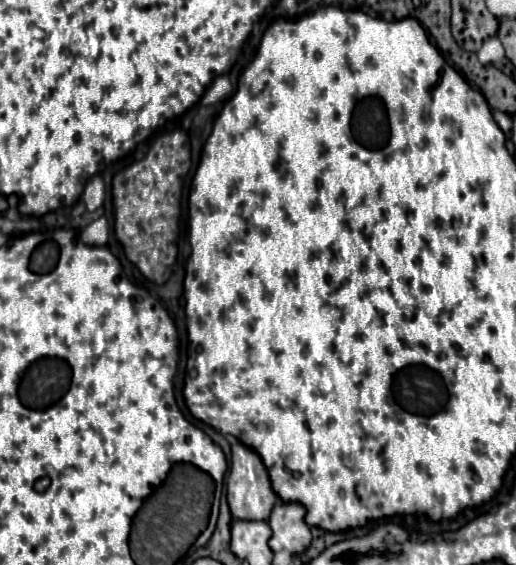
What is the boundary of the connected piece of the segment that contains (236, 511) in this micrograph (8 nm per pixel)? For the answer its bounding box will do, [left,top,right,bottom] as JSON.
[226,443,278,521]

